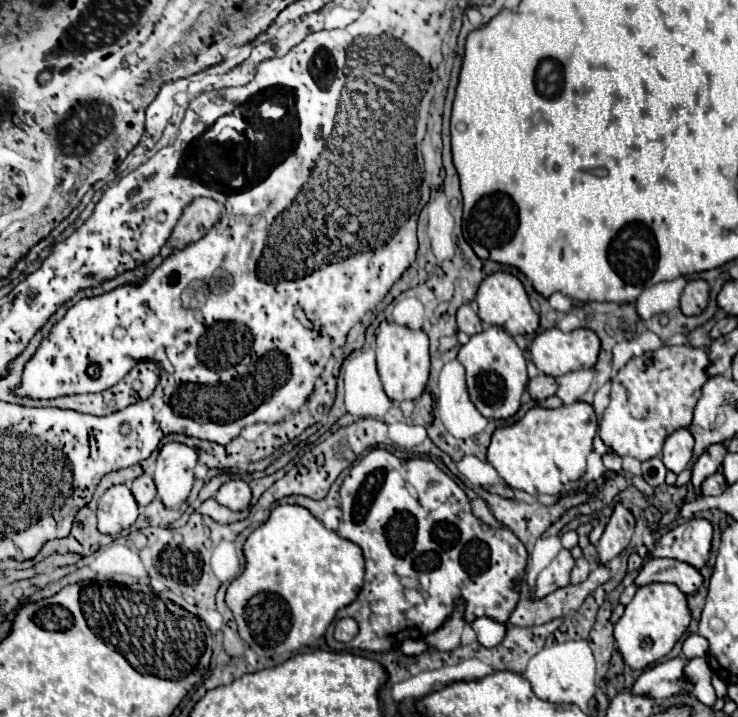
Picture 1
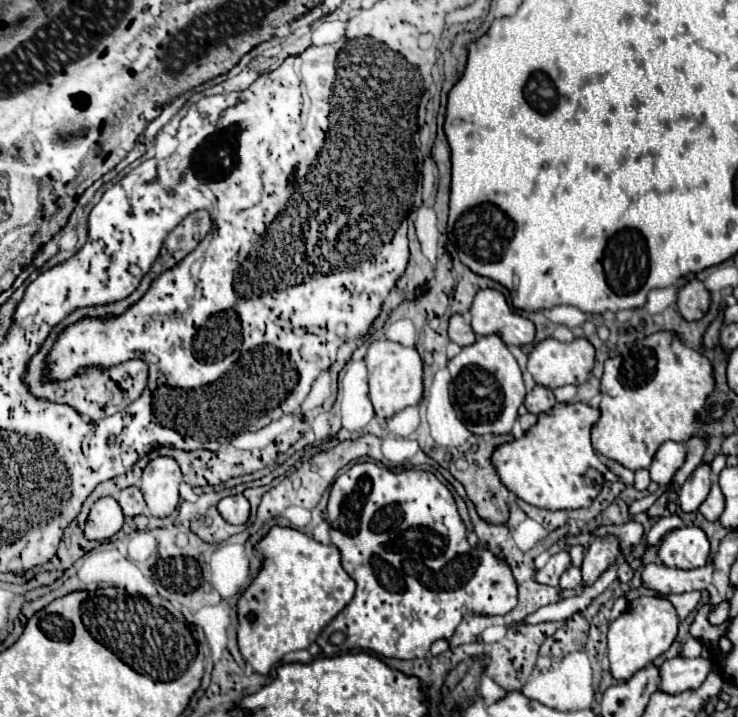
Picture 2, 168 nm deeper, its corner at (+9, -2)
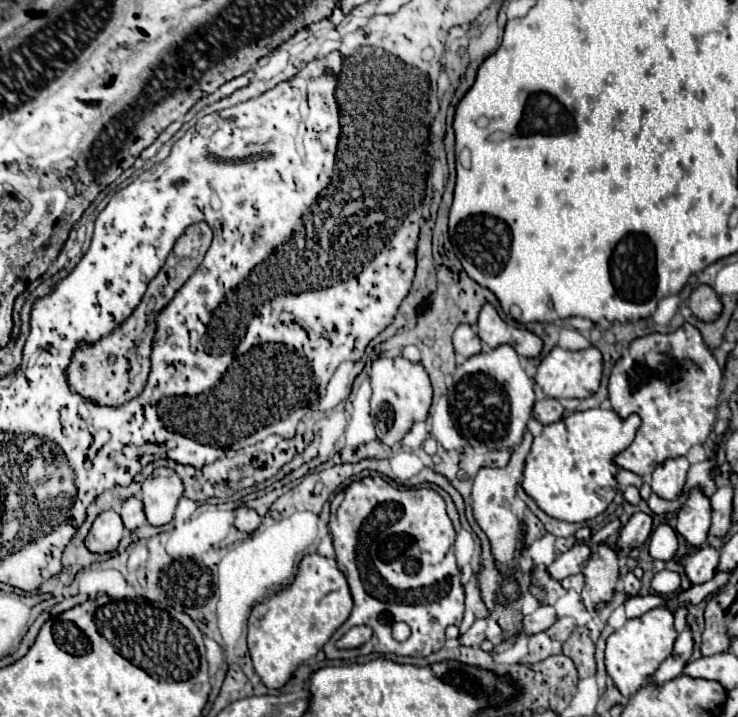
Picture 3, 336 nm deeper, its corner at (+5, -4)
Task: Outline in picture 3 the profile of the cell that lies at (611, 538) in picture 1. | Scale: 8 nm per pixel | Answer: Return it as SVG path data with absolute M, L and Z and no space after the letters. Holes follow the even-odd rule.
M598 544L592 548L584 568L584 578L586 586L580 596L586 610L596 610L612 600L618 580L618 556L612 546Z

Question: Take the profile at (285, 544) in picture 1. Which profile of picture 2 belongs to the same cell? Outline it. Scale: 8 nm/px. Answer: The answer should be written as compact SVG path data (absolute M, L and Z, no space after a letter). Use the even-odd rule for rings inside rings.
M272 526L268 534L254 546L254 550L262 556L262 566L236 604L238 646L244 660L252 664L258 674L268 674L270 668L288 652L308 648L316 640L320 630L352 600L356 582L342 568L340 550L334 544L320 544L296 528Z

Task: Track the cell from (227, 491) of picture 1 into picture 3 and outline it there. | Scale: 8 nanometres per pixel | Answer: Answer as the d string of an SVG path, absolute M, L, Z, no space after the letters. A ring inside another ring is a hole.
M240 506L240 508L236 510L236 528L238 528L240 532L250 534L250 532L254 532L254 530L260 526L260 522L262 522L262 518L258 516L256 510L246 508L246 506Z

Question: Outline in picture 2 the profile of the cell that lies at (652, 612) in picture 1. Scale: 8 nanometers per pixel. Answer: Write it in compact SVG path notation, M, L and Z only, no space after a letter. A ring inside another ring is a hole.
M640 596L628 602L628 608L610 622L608 630L608 658L610 672L616 680L628 680L632 674L642 670L646 664L664 654L678 634L678 614L668 598Z

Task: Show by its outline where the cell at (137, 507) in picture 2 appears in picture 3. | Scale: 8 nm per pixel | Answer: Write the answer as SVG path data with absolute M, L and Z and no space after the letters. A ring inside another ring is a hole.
M130 498L120 506L120 518L128 530L136 530L138 526L146 524L144 504L140 498Z

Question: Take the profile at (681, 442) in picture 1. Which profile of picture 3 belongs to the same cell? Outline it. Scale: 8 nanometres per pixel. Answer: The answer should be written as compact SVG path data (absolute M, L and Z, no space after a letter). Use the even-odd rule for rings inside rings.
M684 456L666 460L652 472L652 492L664 500L674 500L678 492L684 488L688 468L690 462Z

